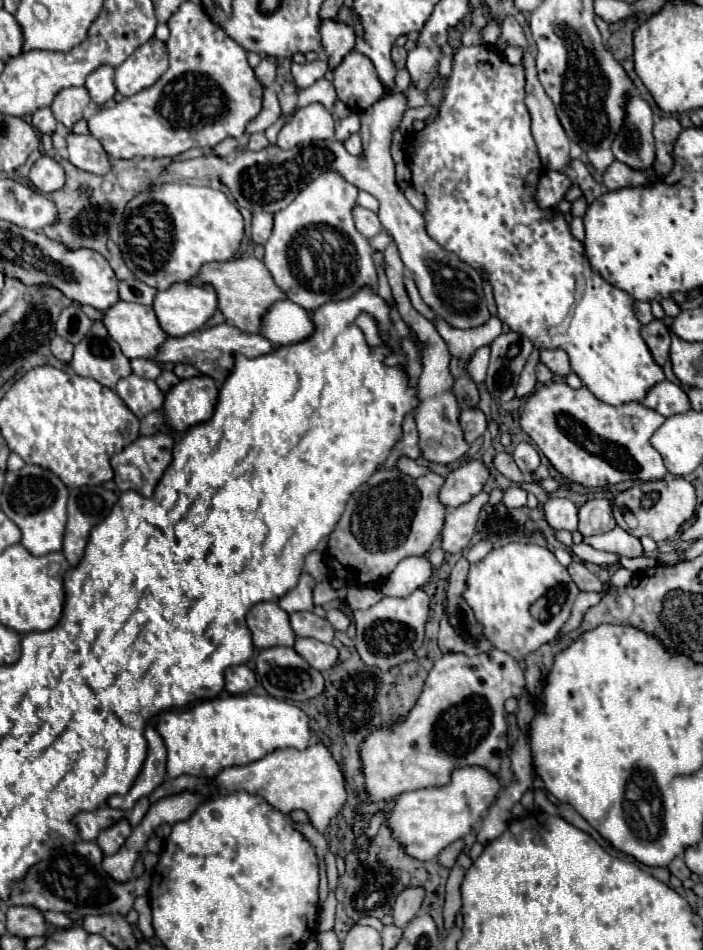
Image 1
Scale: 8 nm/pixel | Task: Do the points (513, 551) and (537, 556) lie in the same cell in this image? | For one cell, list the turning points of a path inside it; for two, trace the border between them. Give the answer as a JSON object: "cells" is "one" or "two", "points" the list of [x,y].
{"cells":"one","points":[[525,559]]}

